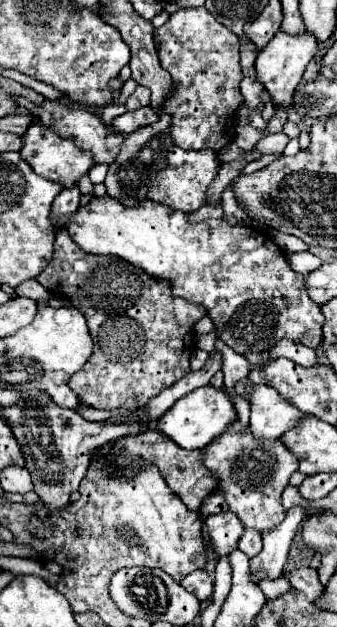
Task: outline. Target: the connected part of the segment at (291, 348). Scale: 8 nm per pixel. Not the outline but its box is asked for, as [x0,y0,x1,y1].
[269,339,317,367]

